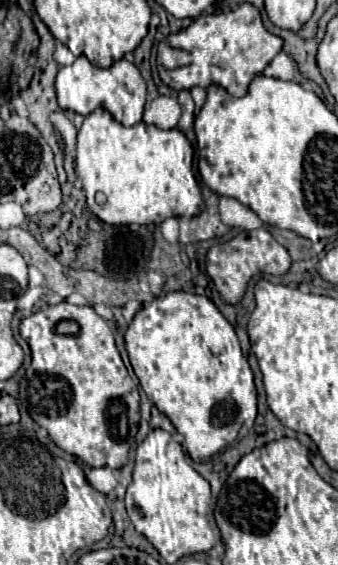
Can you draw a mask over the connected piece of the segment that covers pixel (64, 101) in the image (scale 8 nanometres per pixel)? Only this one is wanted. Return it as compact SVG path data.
M78 56L74 64L60 68L56 76L56 94L58 104L64 110L88 116L96 108L106 108L120 124L134 126L142 122L146 102L146 82L136 64L126 58L114 62L110 68L96 68L90 64L86 56Z

